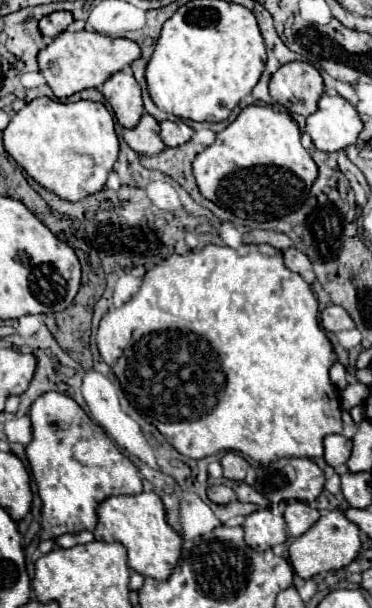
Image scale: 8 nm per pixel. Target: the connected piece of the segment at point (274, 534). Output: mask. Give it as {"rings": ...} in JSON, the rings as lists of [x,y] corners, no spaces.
{"rings":[[[269,509],[247,515],[243,529],[247,545],[255,551],[285,543],[285,521],[283,517],[273,515]]]}

